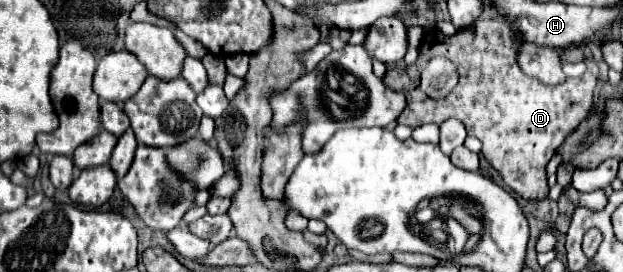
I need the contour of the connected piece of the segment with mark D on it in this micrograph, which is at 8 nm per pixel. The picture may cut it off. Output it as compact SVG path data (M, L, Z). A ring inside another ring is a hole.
M476 20L475 25L473 28L458 30L458 34L450 38L442 36L442 32L438 30L428 32L422 40L420 58L414 66L408 66L408 70L386 70L384 84L400 88L408 100L408 106L398 116L398 124L416 128L426 122L440 124L448 118L458 118L460 122L464 122L464 126L466 122L472 122L474 126L476 118L478 128L474 130L474 136L482 142L484 158L500 174L504 184L526 200L546 198L546 164L554 156L556 148L564 142L564 138L590 114L596 76L586 74L584 82L580 78L568 78L564 84L550 88L540 80L526 76L518 68L516 52L520 42L514 40L514 34L506 20ZM432 56L450 58L460 72L458 86L442 100L426 96L418 86L420 68L424 68L424 64Z

